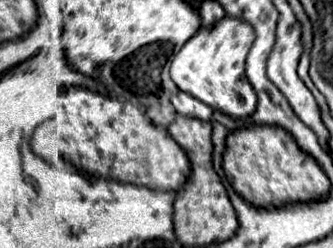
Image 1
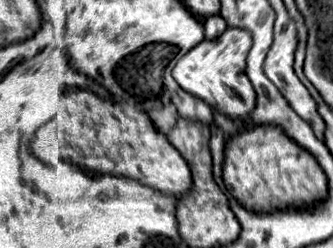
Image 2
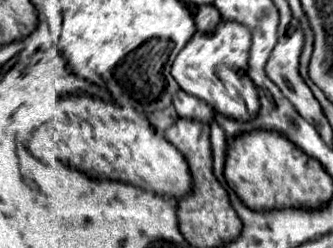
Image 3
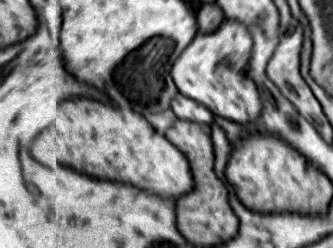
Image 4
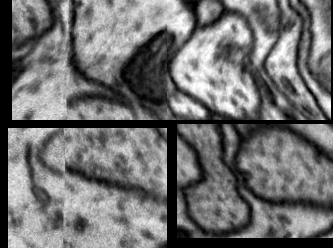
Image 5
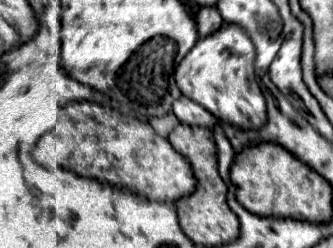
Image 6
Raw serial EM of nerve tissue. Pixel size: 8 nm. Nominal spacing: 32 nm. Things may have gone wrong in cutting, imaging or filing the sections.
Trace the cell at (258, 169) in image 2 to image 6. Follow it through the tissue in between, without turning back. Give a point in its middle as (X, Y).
(270, 182)

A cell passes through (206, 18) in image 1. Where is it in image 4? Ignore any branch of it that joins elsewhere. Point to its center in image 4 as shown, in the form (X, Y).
(209, 19)

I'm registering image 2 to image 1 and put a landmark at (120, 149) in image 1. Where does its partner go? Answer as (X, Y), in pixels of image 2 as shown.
(124, 145)

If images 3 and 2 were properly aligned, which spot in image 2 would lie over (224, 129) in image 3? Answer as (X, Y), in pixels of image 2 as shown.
(224, 132)

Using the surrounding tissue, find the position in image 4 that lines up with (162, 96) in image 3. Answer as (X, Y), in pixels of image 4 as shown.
(159, 98)

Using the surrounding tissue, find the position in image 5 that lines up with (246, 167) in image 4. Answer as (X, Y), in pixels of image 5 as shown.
(255, 155)

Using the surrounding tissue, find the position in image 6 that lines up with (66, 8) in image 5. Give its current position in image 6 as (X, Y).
(53, 13)

